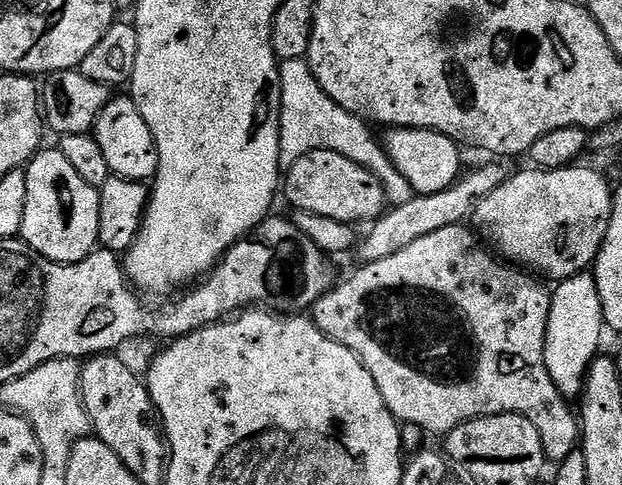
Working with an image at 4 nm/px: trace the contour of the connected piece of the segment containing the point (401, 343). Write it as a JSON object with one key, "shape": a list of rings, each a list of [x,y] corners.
{"shape":[[[464,224],[446,226],[446,230],[434,230],[434,234],[426,234],[426,238],[418,238],[418,242],[410,242],[406,250],[398,250],[398,254],[390,254],[390,258],[382,258],[378,262],[365,264],[357,269],[349,280],[344,280],[341,284],[339,281],[325,296],[318,298],[318,302],[310,309],[310,318],[318,326],[320,332],[325,332],[331,340],[346,346],[346,350],[353,352],[362,362],[362,366],[370,370],[370,378],[374,378],[374,383],[378,385],[378,391],[381,392],[386,406],[401,425],[413,424],[420,427],[425,434],[433,432],[434,435],[440,436],[439,438],[444,438],[449,432],[466,422],[483,416],[497,416],[509,412],[525,416],[527,420],[534,422],[534,430],[538,430],[542,438],[542,450],[549,461],[559,462],[571,452],[577,451],[580,438],[577,413],[573,405],[572,408],[568,405],[571,403],[558,390],[558,386],[554,386],[550,378],[550,370],[546,370],[544,339],[546,338],[546,322],[550,318],[552,298],[549,289],[544,289],[535,275],[511,263],[501,262],[485,247],[479,235]]]}

